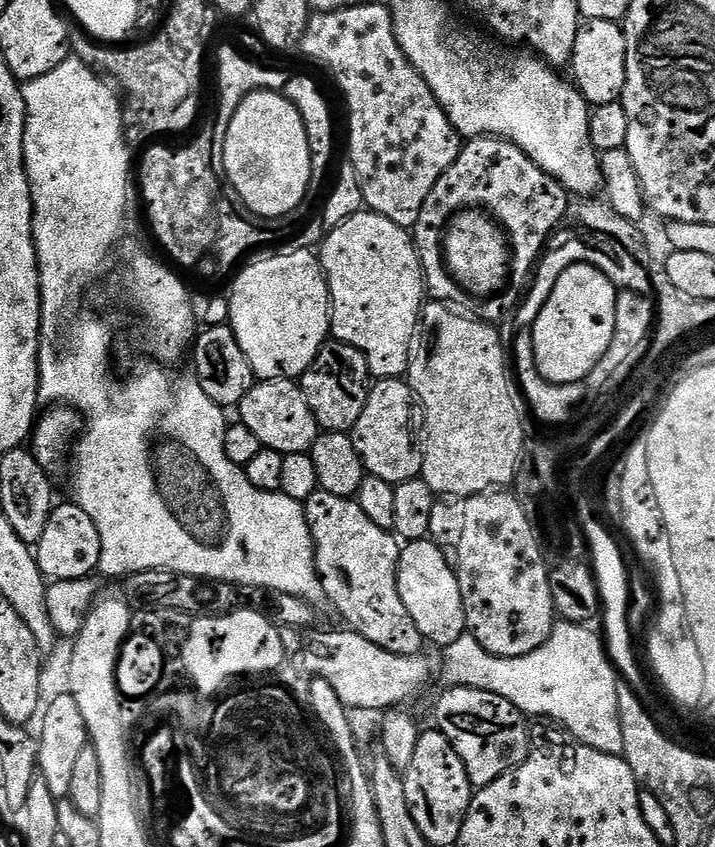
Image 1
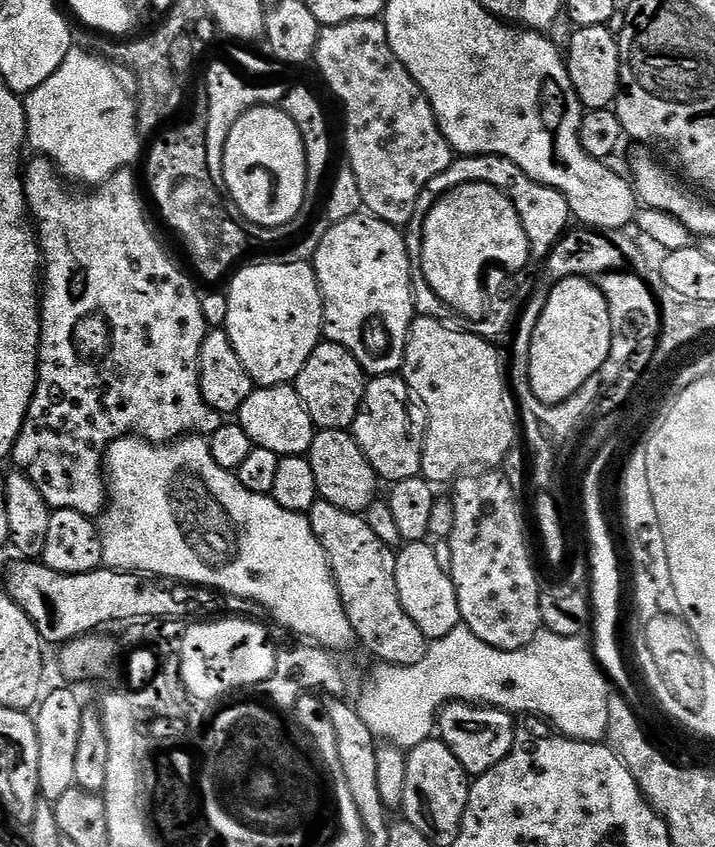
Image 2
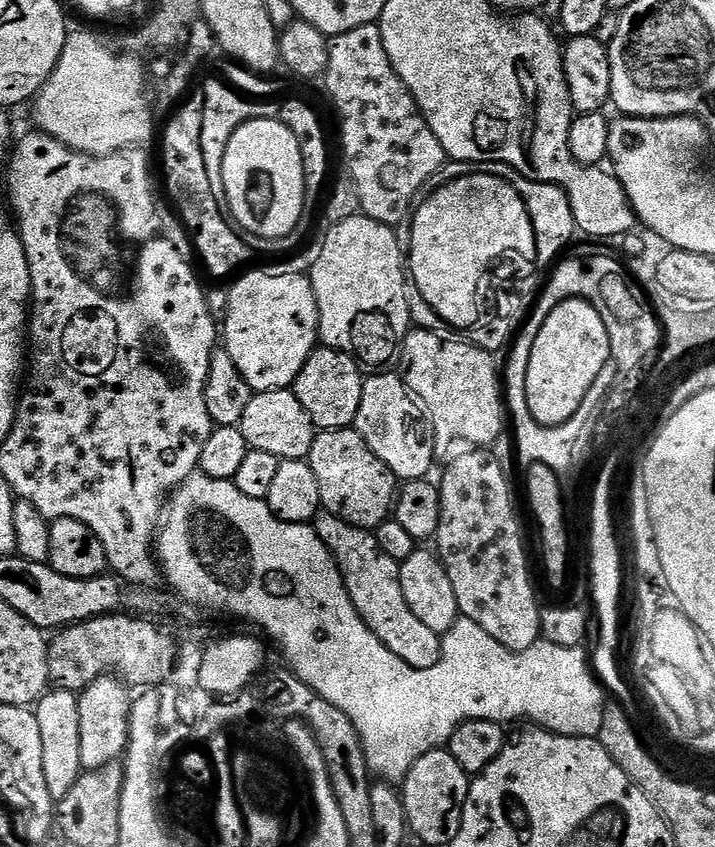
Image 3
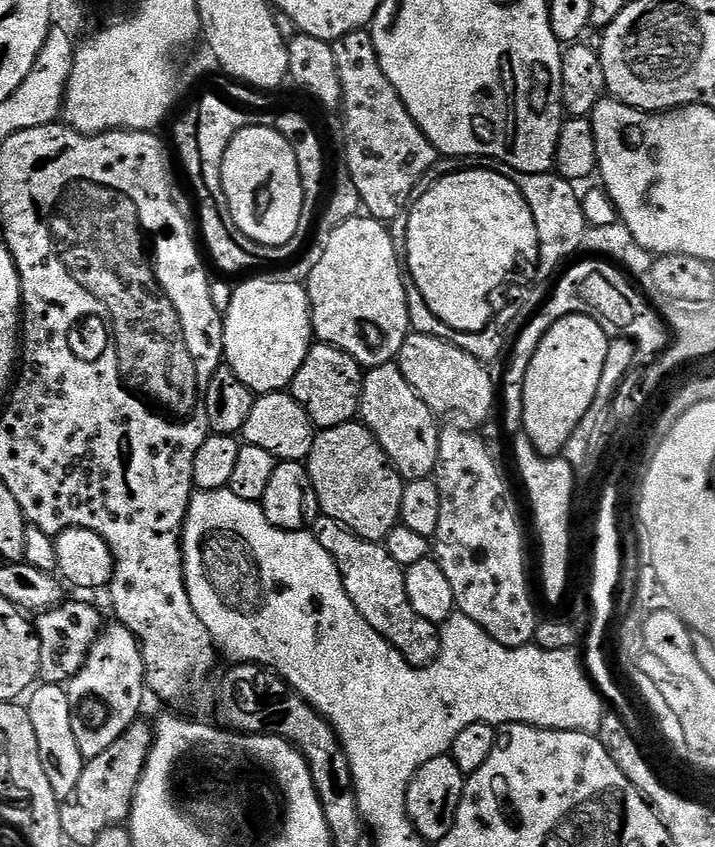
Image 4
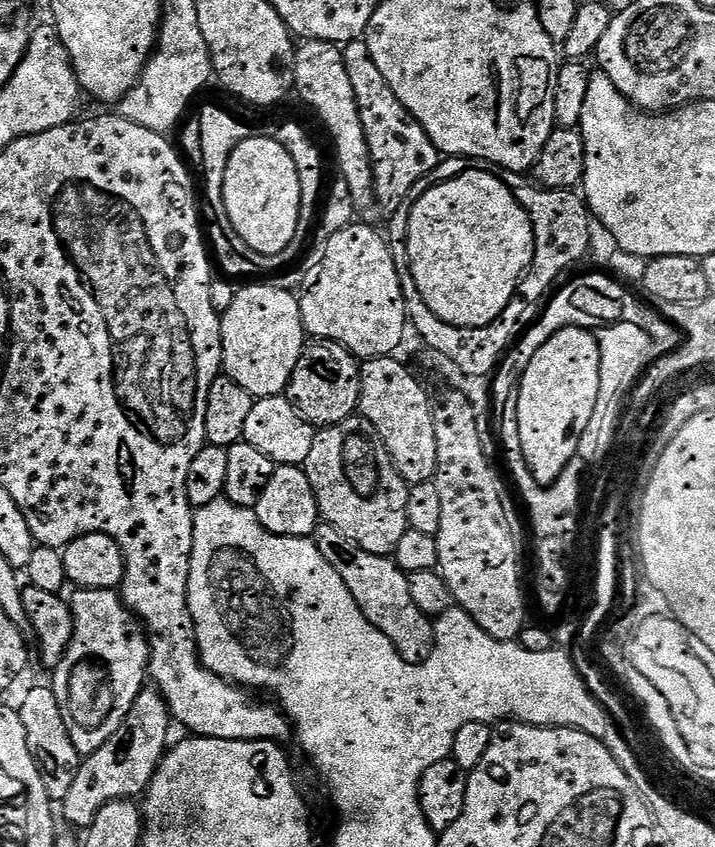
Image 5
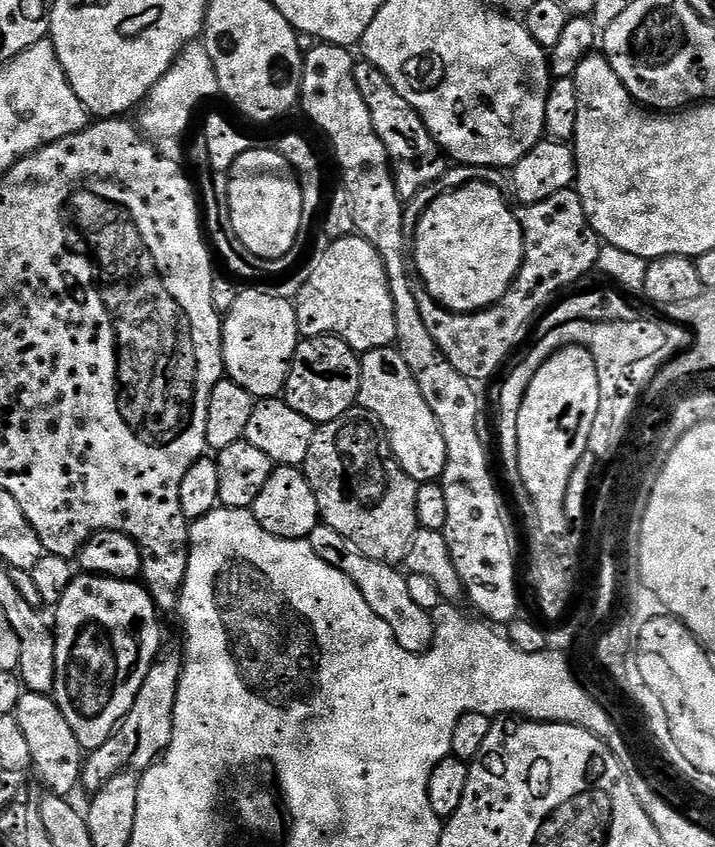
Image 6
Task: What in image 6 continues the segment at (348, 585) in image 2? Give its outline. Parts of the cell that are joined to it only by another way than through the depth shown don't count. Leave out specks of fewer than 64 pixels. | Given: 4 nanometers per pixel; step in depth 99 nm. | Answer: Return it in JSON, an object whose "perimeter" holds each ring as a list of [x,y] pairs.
{"perimeter":[[[322,522],[317,524],[306,539],[308,545],[314,550],[314,554],[318,554],[318,558],[322,558],[322,562],[330,562],[330,566],[334,566],[334,570],[342,570],[342,574],[346,574],[346,578],[350,578],[350,582],[354,582],[354,586],[358,586],[358,590],[362,594],[362,598],[366,598],[370,610],[374,610],[374,614],[378,614],[378,618],[382,618],[382,622],[386,622],[386,626],[390,626],[398,646],[402,646],[402,650],[423,654],[432,648],[436,629],[432,621],[432,613],[422,610],[422,606],[414,603],[414,598],[410,595],[408,576],[399,567],[374,562],[374,558],[366,558],[366,554],[362,554],[362,550],[358,550],[358,546],[354,546],[354,542],[350,542],[350,538],[342,538],[342,534],[338,534],[338,530],[330,530],[330,526],[326,526]]]}

